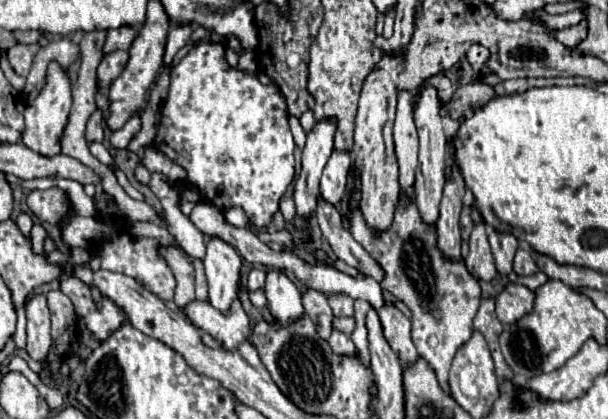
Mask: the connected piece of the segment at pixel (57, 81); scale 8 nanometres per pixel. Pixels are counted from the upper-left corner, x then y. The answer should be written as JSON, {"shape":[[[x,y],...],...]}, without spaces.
{"shape":[[[50,62],[48,72],[46,72],[46,84],[44,84],[42,92],[24,110],[26,130],[24,130],[22,142],[28,148],[32,148],[34,152],[40,152],[44,156],[60,154],[60,132],[64,132],[64,124],[66,124],[68,112],[70,112],[70,104],[72,104],[72,92],[70,92],[68,70],[62,68],[58,62]]]}

